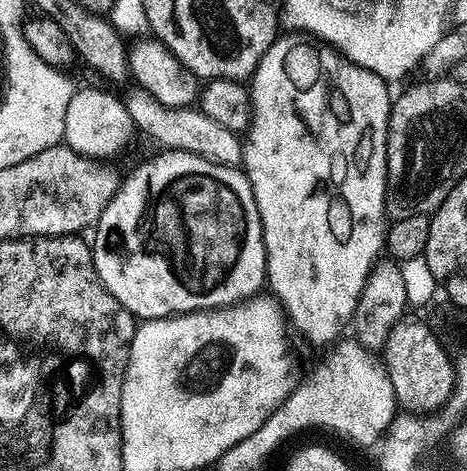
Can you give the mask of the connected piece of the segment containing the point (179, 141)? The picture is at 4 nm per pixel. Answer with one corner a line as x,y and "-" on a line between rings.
130,86
124,95
124,103
128,114
132,118
135,129
146,136
151,136
156,143
162,144
163,149
172,152
192,152
197,156
204,156
209,160
215,160
218,164
231,166
241,165
242,145
239,133
233,132
228,126
208,118
197,106
177,108
176,106
164,106
164,102
156,102
152,94
146,88

